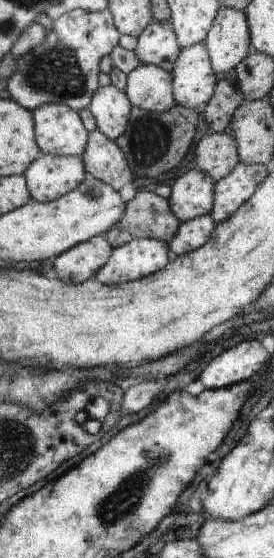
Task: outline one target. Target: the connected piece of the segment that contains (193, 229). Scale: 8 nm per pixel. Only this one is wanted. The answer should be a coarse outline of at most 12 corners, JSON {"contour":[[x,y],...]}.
{"contour":[[210,214],[182,222],[172,256],[202,247],[215,231]]}

